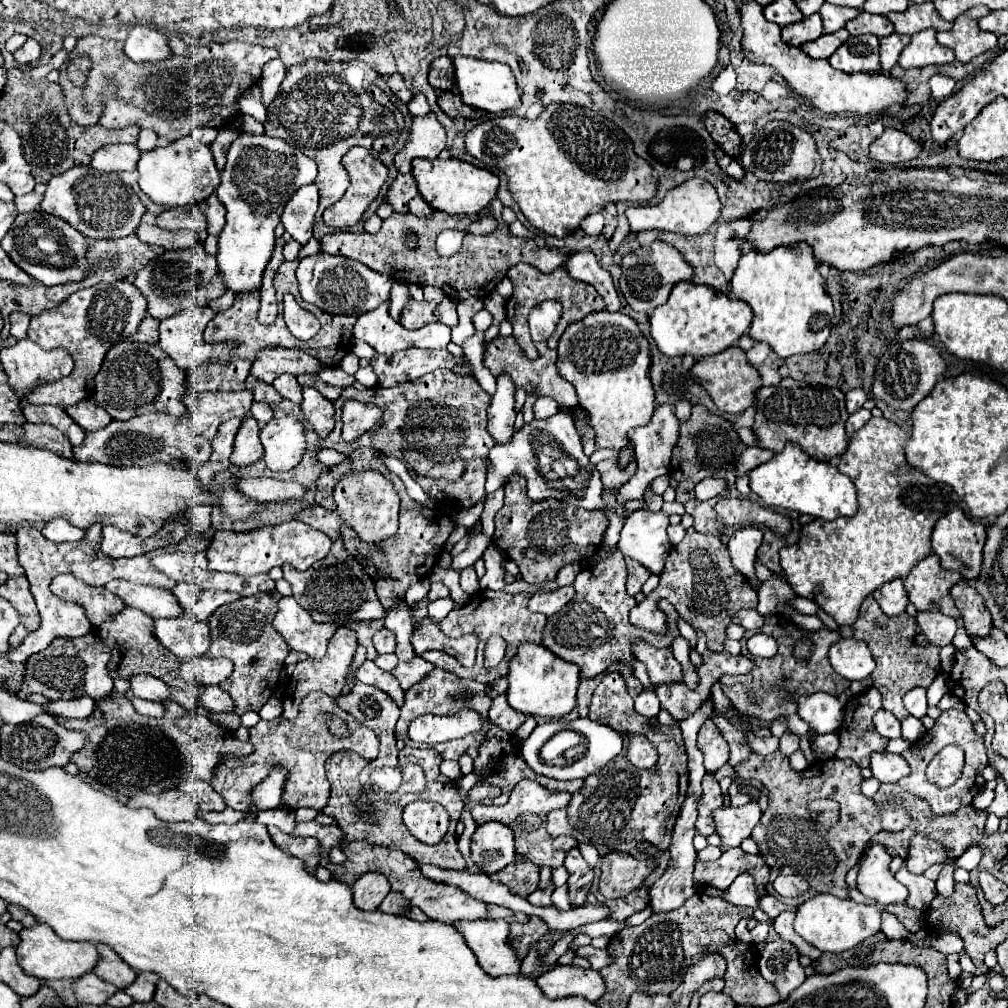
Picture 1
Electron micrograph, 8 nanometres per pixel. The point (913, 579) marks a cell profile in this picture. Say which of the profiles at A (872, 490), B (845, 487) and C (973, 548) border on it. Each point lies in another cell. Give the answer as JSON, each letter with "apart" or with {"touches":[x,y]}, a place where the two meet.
{"A":{"touches":[915,565]},"B":"apart","C":{"touches":[944,567]}}

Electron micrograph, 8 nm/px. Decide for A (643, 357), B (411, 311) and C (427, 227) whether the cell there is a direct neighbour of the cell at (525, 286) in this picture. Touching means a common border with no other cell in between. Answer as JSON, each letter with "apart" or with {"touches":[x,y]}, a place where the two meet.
{"A":{"touches":[576,321]},"B":"apart","C":{"touches":[534,266]}}

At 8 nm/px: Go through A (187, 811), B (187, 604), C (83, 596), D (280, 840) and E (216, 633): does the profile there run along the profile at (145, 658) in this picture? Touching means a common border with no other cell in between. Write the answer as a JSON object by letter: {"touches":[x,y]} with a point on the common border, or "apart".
{"A":"apart","B":"apart","C":{"touches":[112,614]},"D":"apart","E":"apart"}

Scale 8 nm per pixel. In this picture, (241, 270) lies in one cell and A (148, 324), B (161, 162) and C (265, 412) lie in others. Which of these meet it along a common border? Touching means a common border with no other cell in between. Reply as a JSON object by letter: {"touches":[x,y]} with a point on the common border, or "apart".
{"A":"apart","B":{"touches":[220,182]},"C":"apart"}

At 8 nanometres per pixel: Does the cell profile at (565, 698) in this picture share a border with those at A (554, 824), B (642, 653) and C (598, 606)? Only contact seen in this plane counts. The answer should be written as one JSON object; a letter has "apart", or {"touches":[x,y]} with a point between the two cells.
{"A":"apart","B":"apart","C":{"touches":[562,659]}}

